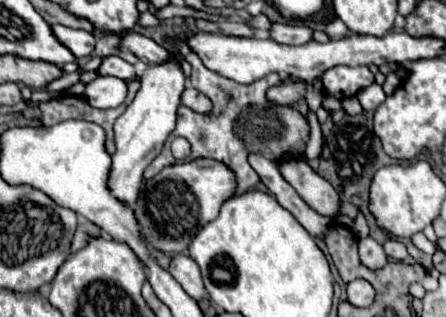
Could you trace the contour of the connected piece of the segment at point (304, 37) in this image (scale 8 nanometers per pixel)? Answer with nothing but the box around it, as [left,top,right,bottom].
[269,23,311,45]

